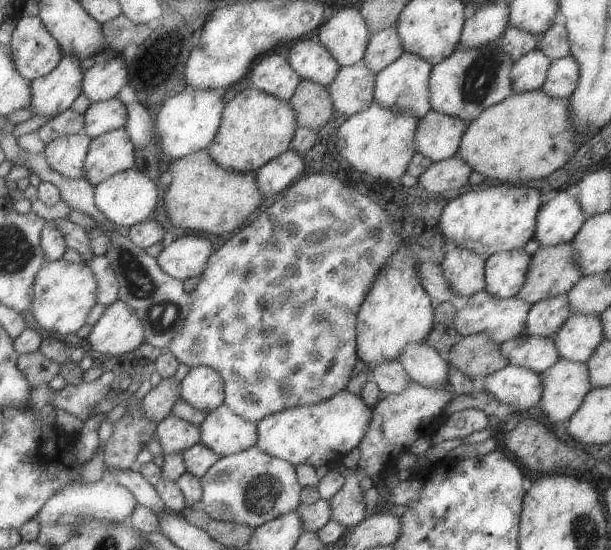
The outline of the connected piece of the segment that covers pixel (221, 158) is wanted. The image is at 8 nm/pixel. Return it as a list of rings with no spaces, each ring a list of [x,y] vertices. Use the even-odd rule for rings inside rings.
[[[250,88],[238,93],[225,107],[222,122],[207,151],[218,165],[237,173],[258,171],[272,159],[290,150],[298,129],[296,113],[290,101]]]

